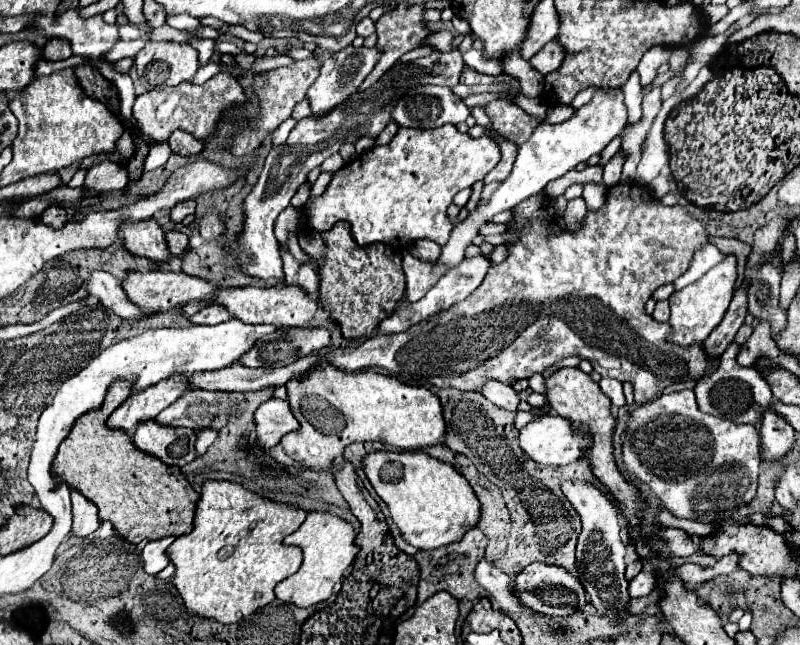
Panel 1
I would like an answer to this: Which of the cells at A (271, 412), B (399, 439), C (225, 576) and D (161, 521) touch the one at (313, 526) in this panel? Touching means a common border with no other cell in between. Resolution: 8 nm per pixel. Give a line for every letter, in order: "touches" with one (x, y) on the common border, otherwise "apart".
A: apart
B: apart
C: touches (301, 554)
D: apart

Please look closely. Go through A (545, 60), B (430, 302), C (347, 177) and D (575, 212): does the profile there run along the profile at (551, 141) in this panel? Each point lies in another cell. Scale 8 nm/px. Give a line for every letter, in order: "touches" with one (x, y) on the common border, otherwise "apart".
A: apart
B: touches (457, 265)
C: touches (449, 235)
D: apart

